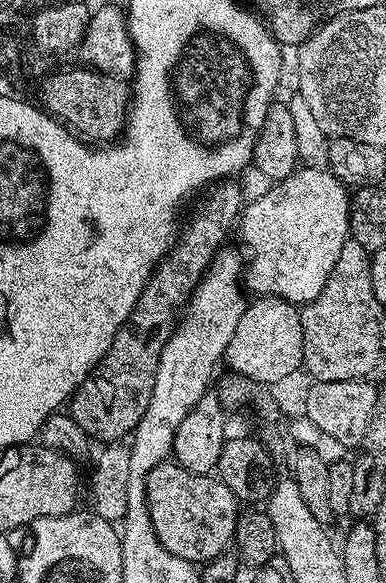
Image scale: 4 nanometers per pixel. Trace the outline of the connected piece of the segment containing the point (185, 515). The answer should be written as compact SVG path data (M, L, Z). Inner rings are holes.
M176 461L155 465L146 477L151 525L164 549L194 565L208 565L230 550L237 533L239 500L216 474L189 472Z

